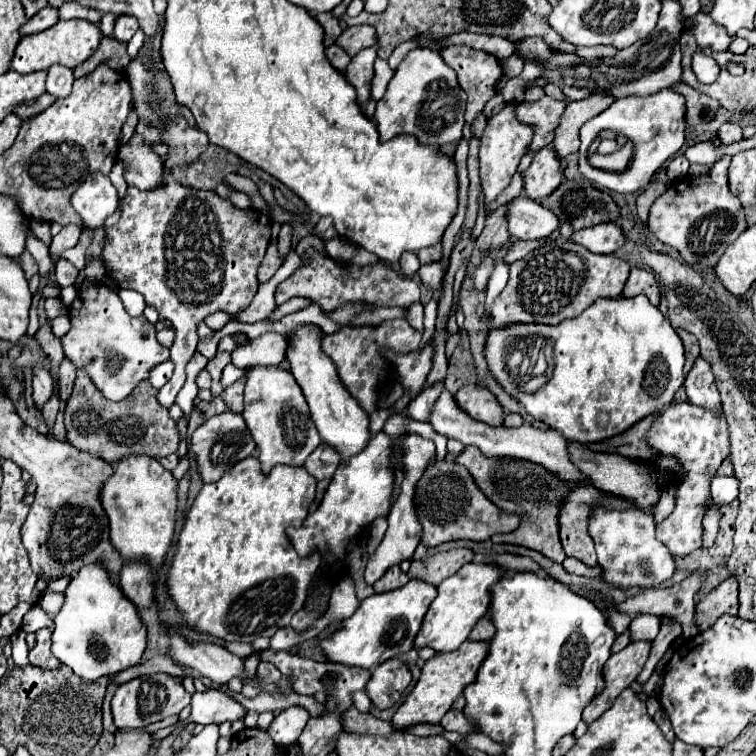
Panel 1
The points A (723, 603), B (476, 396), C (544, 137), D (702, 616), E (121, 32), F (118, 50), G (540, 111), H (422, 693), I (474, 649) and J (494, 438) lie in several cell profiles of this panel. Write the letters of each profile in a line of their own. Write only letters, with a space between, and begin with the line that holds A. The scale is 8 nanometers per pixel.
A D
B
C G
E
F
H I
J

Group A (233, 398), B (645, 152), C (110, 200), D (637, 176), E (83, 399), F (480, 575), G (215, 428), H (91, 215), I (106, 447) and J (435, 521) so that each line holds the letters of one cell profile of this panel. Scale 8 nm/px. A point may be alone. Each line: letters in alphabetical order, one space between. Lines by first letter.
A
B D
C H
E I
F
G
J

